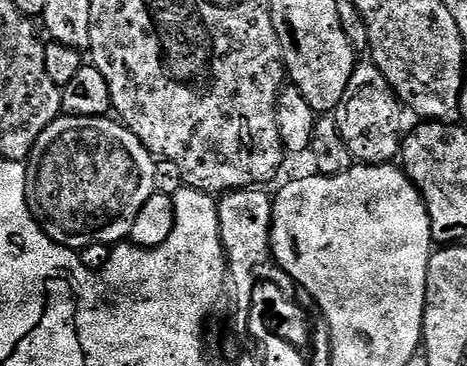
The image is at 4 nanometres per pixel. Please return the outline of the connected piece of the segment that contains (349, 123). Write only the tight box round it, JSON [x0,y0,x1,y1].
[339,62,403,165]

